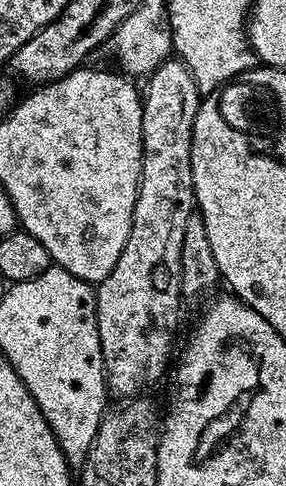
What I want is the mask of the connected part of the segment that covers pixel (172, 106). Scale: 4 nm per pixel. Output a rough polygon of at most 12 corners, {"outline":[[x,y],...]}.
{"outline":[[179,59],[142,93],[130,235],[95,286],[116,399],[168,369],[202,95]]}

